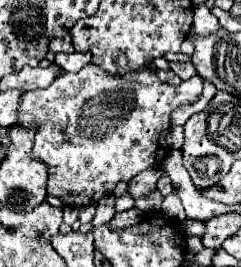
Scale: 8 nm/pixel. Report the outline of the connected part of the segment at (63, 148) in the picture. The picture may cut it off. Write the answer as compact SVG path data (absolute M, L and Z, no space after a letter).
M88 63L78 73L62 73L46 89L24 93L18 111L18 123L38 125L32 153L36 159L48 165L48 195L64 201L64 205L98 203L110 195L118 181L130 181L148 167L160 167L168 155L164 135L170 129L170 113L182 103L192 103L202 93L202 77L194 75L182 81L178 87L162 83L154 71L142 69L138 73L126 73L124 77L110 75L94 63Z

